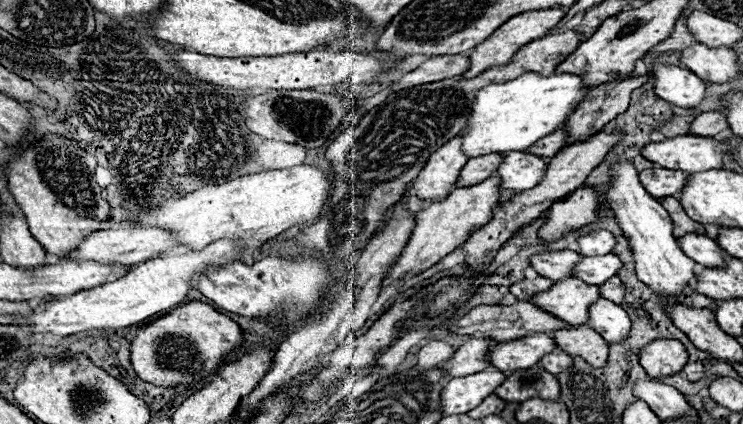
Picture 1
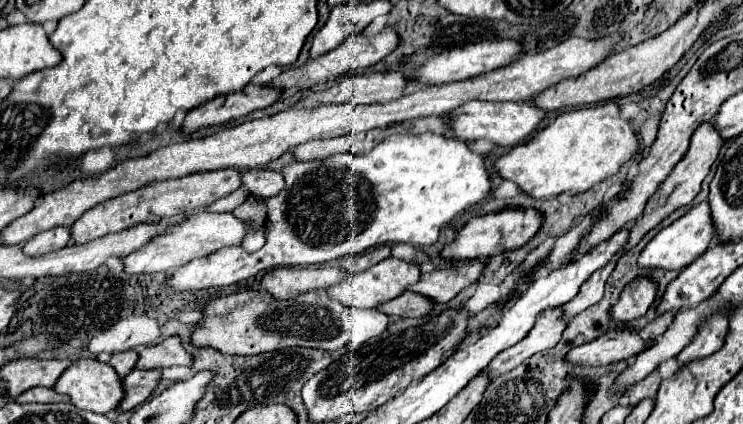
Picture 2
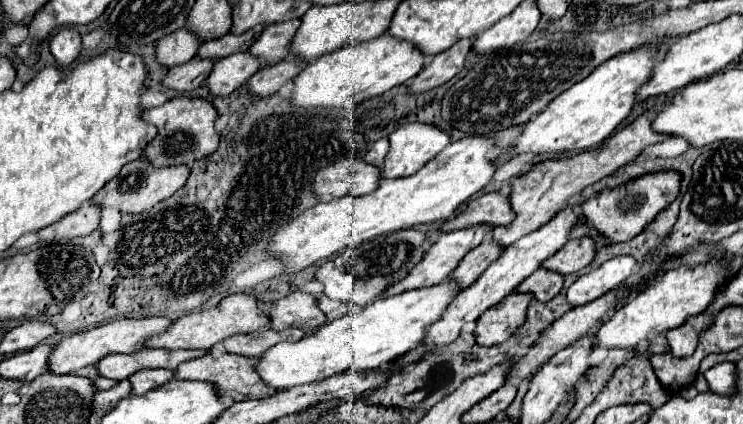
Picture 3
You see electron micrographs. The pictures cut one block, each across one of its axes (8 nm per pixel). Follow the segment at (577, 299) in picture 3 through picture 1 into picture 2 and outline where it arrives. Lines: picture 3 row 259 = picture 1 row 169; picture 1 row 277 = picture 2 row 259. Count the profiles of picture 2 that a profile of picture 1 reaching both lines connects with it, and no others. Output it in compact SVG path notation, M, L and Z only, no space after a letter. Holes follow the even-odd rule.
M702 202L688 210L682 218L672 222L668 228L660 230L650 244L642 250L638 256L638 268L642 270L682 270L690 262L694 262L702 252L708 250L708 246L714 240L714 230L712 230L712 220L710 220L710 206L708 202Z

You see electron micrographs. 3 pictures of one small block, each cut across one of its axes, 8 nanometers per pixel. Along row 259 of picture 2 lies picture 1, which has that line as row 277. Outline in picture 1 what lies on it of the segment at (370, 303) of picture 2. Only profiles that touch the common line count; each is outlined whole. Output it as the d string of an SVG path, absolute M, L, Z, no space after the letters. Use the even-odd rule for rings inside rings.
M490 176L488 180L484 180L480 184L456 188L456 190L452 190L448 194L446 200L434 202L426 210L420 210L416 214L416 226L412 230L412 236L410 236L410 240L408 240L402 256L398 258L398 262L394 264L394 268L390 270L390 276L384 278L382 286L388 286L392 280L400 278L406 272L426 270L426 268L434 266L446 254L450 254L454 248L458 248L460 244L464 244L474 228L484 226L484 224L490 222L492 210L498 206L500 190L502 190L502 180L498 176Z

